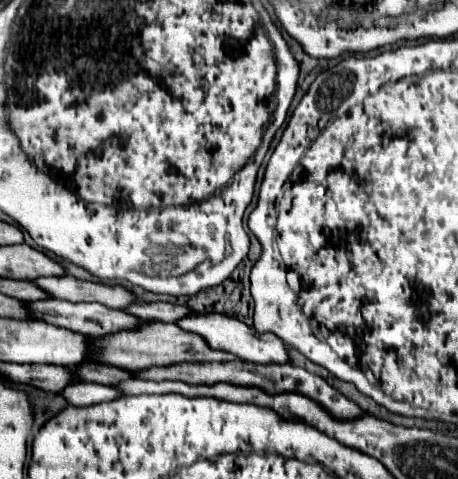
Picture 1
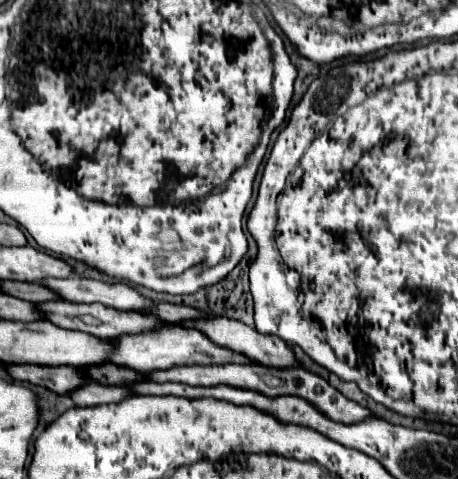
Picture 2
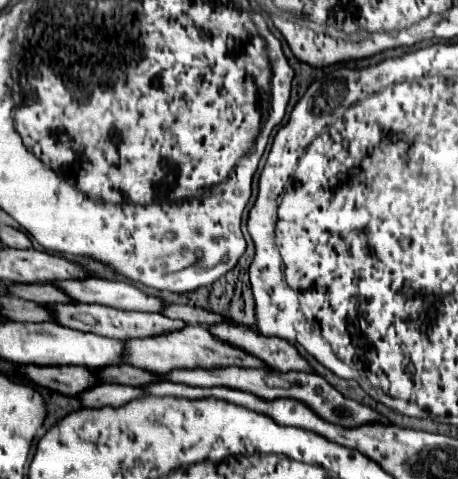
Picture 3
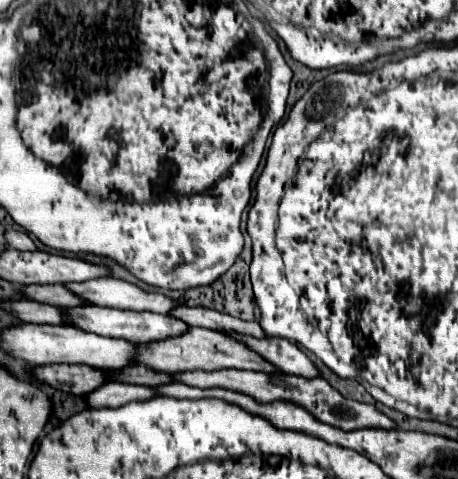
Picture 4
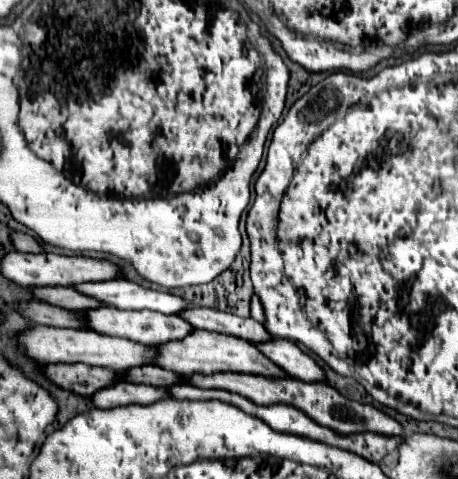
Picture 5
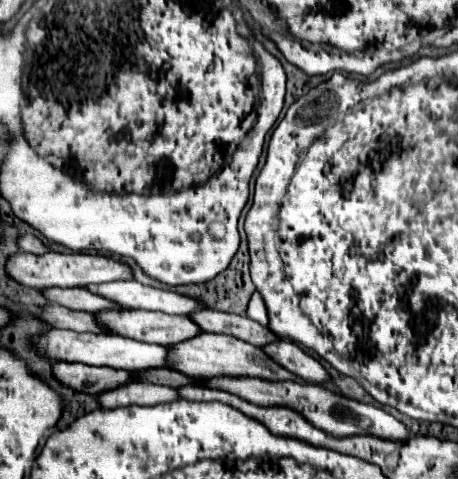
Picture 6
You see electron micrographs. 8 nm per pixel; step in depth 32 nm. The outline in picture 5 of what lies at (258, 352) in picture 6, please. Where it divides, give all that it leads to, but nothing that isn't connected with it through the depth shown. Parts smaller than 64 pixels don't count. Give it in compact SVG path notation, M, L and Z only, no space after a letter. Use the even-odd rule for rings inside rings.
M196 330L188 334L184 340L174 340L168 344L158 346L158 354L154 360L154 366L168 368L170 372L176 374L212 374L212 372L248 372L248 374L262 374L268 378L282 378L288 376L284 370L280 370L274 362L270 362L264 354L256 350L256 346L248 344L246 340L240 340L236 336L226 336L218 332L208 332L208 330Z

